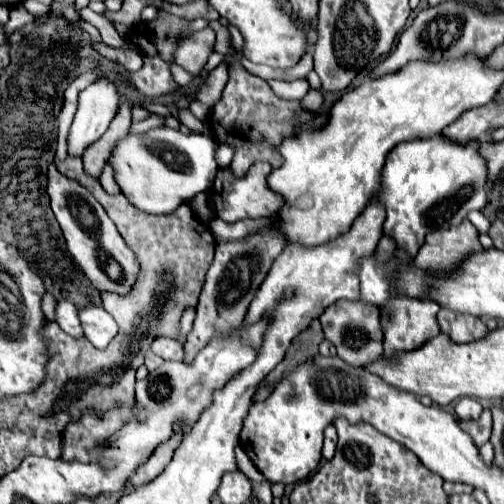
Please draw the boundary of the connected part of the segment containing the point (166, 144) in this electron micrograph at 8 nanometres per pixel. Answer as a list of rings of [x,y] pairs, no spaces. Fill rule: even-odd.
[[[152,128],[148,134],[126,136],[120,140],[110,158],[116,180],[122,194],[128,196],[130,204],[148,214],[168,214],[180,204],[194,198],[198,192],[212,188],[212,180],[218,174],[214,162],[214,140],[210,136],[182,134],[170,128]]]

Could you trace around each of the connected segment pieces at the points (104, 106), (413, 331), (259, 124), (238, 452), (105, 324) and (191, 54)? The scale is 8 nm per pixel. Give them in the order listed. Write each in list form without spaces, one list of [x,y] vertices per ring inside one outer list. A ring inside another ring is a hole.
[[[96,78],[80,94],[78,112],[74,116],[68,136],[68,154],[82,156],[84,150],[108,130],[116,112],[118,112],[116,84],[108,78]]]
[[[392,300],[388,308],[380,308],[382,316],[382,330],[384,330],[384,358],[392,360],[398,352],[412,352],[424,346],[430,338],[434,338],[438,332],[436,324],[436,314],[440,308],[432,304],[432,300]]]
[[[226,58],[226,62],[228,62],[228,84],[224,88],[220,102],[214,104],[212,108],[210,128],[218,144],[228,144],[234,148],[230,172],[238,178],[244,178],[248,168],[258,160],[268,162],[272,168],[280,168],[282,156],[278,154],[278,146],[282,144],[284,138],[294,136],[296,126],[314,120],[316,114],[306,110],[300,102],[288,102],[278,98],[262,78],[246,72],[238,60]]]
[[[236,446],[235,455],[237,464],[240,470],[248,476],[250,480],[256,483],[267,481],[263,474],[255,467],[248,455],[242,450],[240,446]]]
[[[100,306],[80,310],[80,322],[84,324],[86,338],[100,350],[104,350],[118,334],[116,320]]]
[[[204,28],[200,32],[194,32],[192,36],[184,38],[178,42],[178,48],[174,50],[174,64],[182,66],[190,74],[198,74],[208,56],[212,54],[212,44],[214,44],[214,32],[212,28]]]

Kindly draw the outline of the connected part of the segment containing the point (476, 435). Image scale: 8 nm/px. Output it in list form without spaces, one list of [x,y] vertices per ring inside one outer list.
[[[484,410],[478,420],[472,420],[472,422],[460,420],[458,424],[460,424],[460,428],[462,428],[468,436],[472,436],[472,440],[474,440],[474,444],[476,444],[478,448],[488,442],[488,436],[490,436],[490,430],[492,430],[490,410]]]

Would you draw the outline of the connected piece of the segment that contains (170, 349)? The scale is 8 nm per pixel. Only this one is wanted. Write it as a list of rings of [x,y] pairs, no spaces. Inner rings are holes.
[[[160,336],[152,342],[152,352],[164,360],[178,360],[182,362],[184,360],[184,348],[182,348],[182,342],[180,340],[172,340],[172,338],[166,338],[166,336]]]

